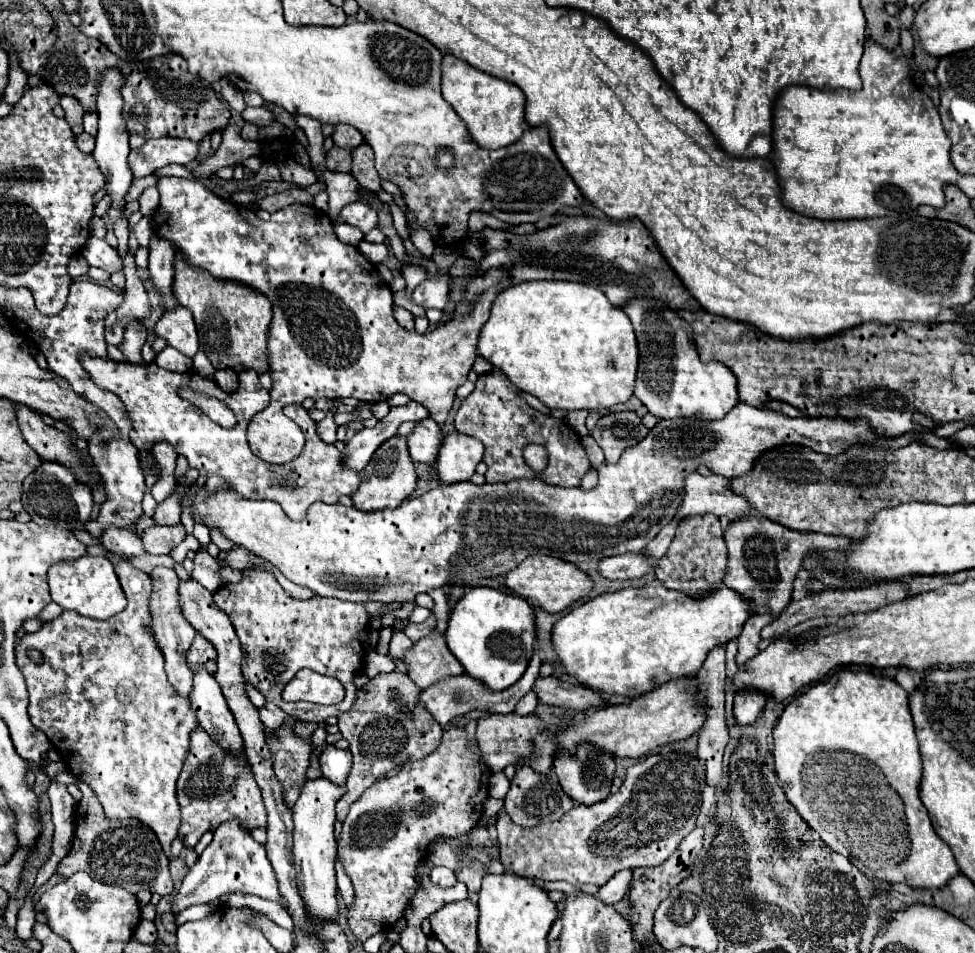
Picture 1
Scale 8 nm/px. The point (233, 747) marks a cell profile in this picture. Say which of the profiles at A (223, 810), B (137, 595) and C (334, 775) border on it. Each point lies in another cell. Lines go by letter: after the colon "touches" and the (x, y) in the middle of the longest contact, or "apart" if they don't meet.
A: touches (218, 743)
B: touches (194, 711)
C: apart

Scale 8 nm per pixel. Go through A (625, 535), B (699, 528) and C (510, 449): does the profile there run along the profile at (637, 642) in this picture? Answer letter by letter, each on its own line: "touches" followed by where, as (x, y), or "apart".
A: apart
B: touches (688, 594)
C: apart

